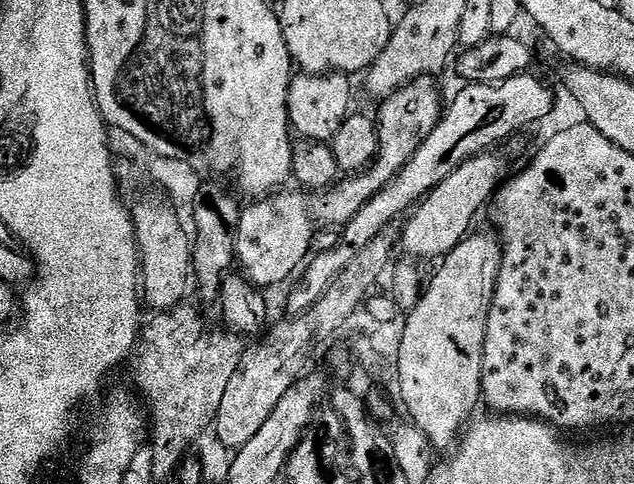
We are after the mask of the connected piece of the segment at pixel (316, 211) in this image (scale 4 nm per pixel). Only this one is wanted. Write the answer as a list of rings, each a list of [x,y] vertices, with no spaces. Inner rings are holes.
[[[434,77],[418,78],[403,86],[378,103],[379,150],[365,170],[352,173],[327,187],[322,192],[308,192],[302,188],[280,189],[270,196],[260,197],[251,207],[244,209],[235,227],[235,257],[242,277],[252,286],[275,286],[283,282],[295,269],[308,261],[317,228],[346,226],[377,192],[381,192],[411,162],[411,157],[429,140],[429,132],[439,122],[445,109],[445,98],[439,95]],[[300,265],[300,266],[299,266]],[[299,266],[299,267],[298,267]]]

